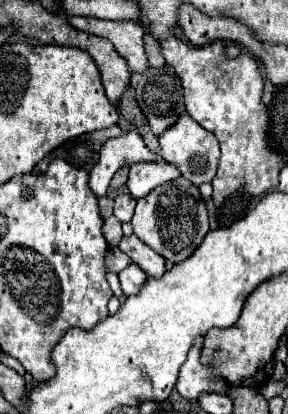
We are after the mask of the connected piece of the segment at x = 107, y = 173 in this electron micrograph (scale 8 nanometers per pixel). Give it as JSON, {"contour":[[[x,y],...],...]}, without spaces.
{"contour":[[[126,131],[120,137],[108,139],[100,149],[100,159],[90,175],[90,189],[96,197],[104,197],[114,173],[122,165],[132,165],[138,161],[156,161],[156,153],[148,151],[142,137],[136,131]]]}

